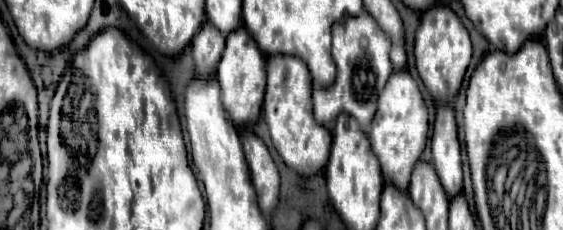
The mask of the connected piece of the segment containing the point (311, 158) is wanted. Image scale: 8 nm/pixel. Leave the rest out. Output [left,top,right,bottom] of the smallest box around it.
[263,56,331,176]

